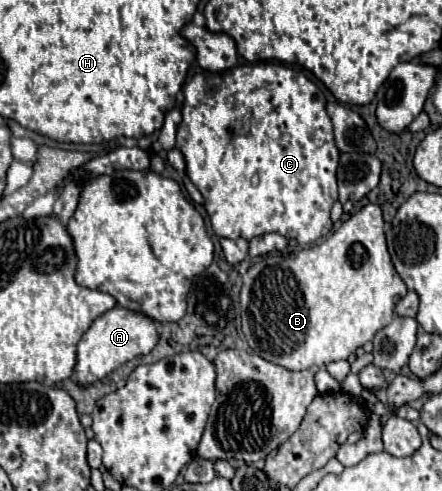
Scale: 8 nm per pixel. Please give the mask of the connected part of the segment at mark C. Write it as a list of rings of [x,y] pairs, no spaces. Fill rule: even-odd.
[[[255,63],[255,65],[239,65],[221,73],[199,73],[189,83],[183,85],[183,107],[181,107],[181,123],[177,127],[177,145],[175,145],[183,157],[185,157],[185,171],[187,177],[193,181],[193,185],[203,193],[205,197],[205,209],[211,219],[211,227],[215,235],[227,237],[227,239],[253,239],[265,233],[279,233],[285,239],[295,239],[301,245],[315,243],[317,239],[325,237],[333,223],[329,219],[329,211],[337,197],[337,161],[339,161],[339,149],[333,141],[333,125],[325,111],[325,95],[317,89],[313,81],[309,81],[301,71],[293,71],[281,63]]]

